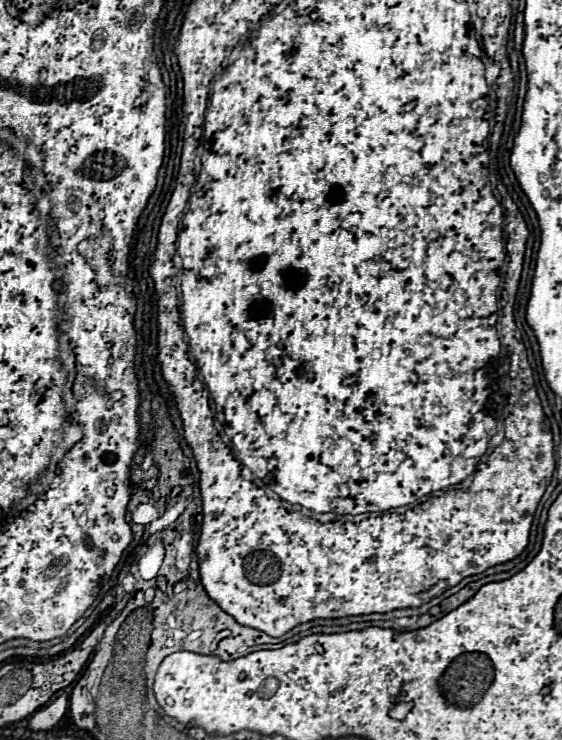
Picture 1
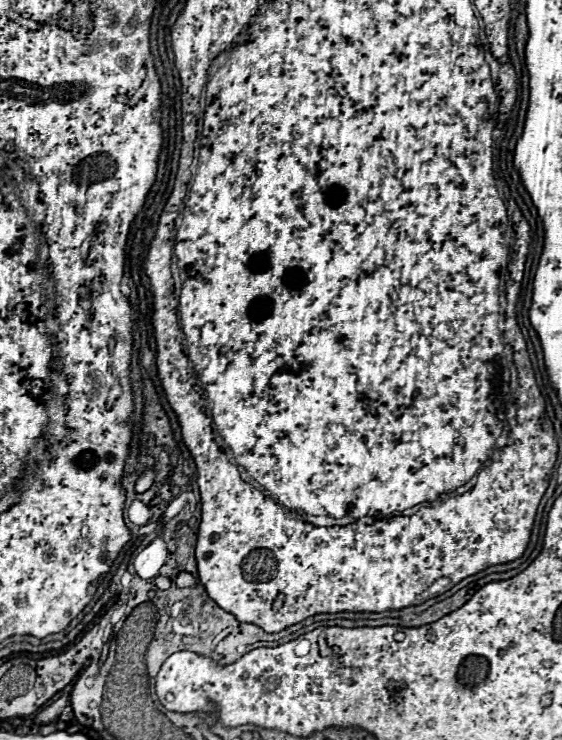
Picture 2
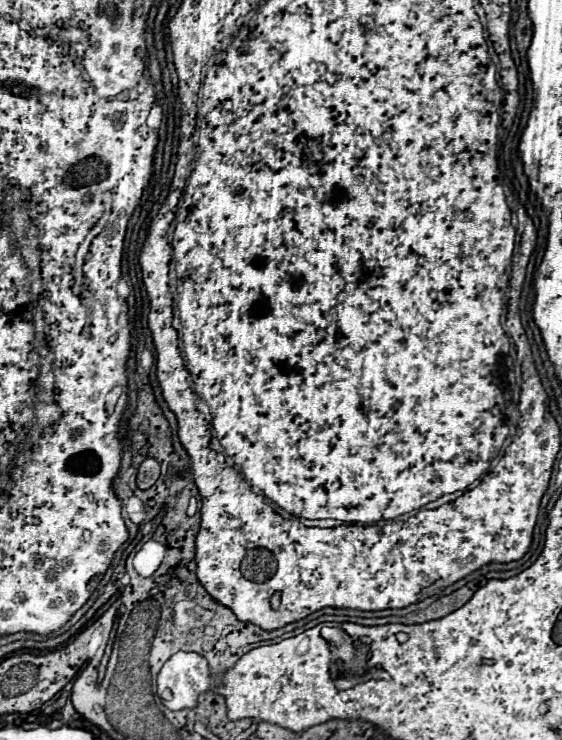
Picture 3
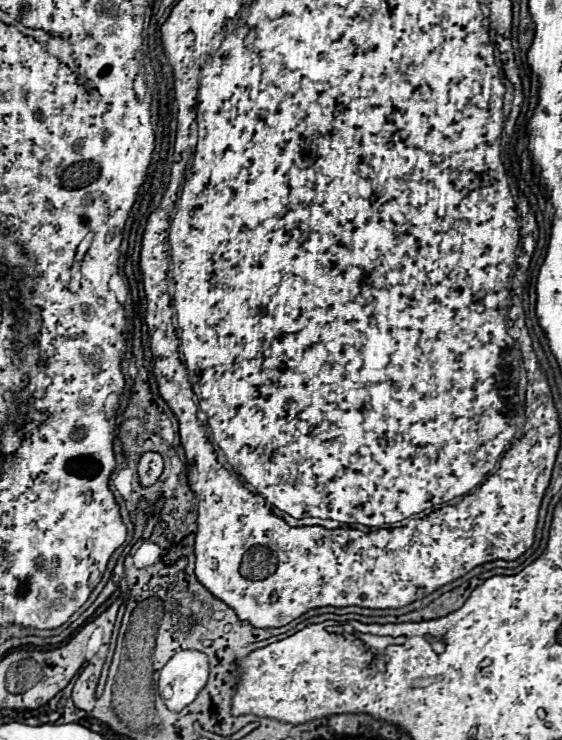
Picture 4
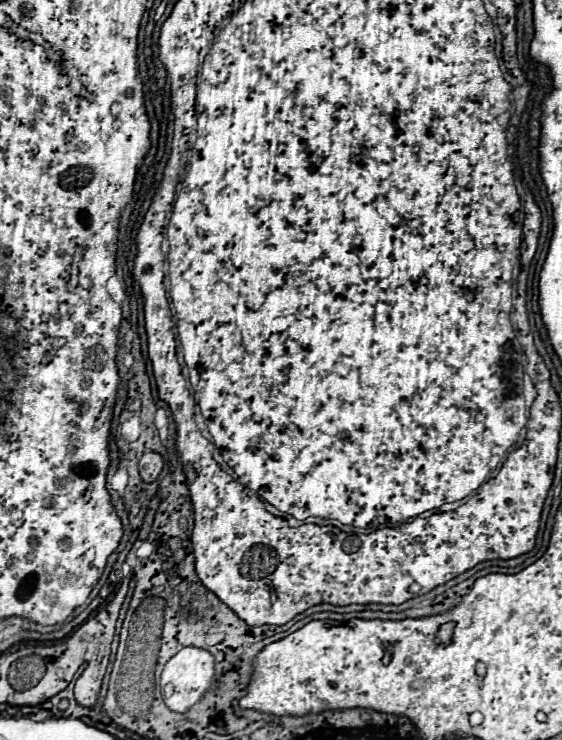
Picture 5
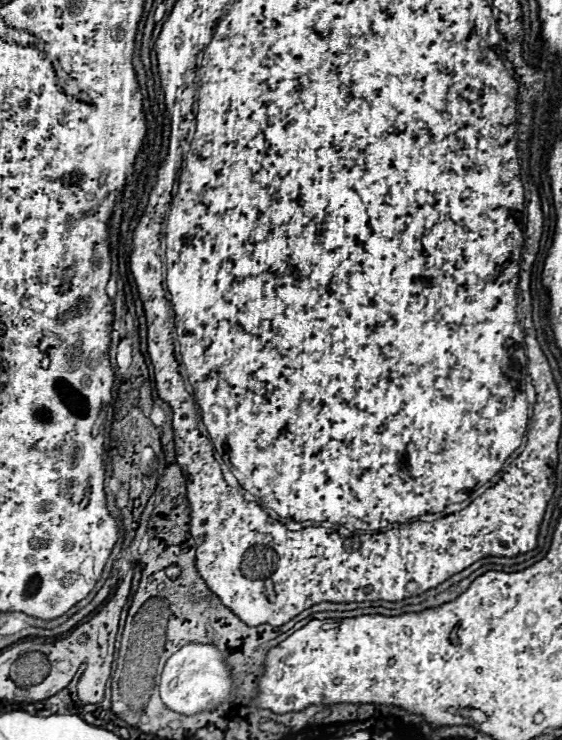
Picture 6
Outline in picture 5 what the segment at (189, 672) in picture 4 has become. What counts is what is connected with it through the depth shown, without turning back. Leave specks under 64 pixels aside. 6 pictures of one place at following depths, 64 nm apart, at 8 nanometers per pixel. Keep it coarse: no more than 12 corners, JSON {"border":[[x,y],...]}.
{"border":[[186,646],[160,676],[172,712],[188,712],[218,682],[214,656]]}

